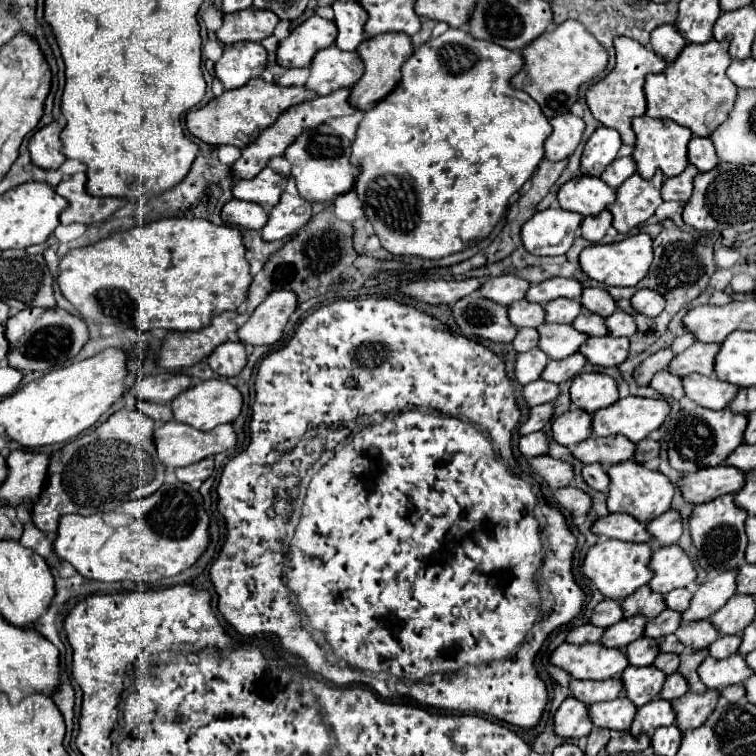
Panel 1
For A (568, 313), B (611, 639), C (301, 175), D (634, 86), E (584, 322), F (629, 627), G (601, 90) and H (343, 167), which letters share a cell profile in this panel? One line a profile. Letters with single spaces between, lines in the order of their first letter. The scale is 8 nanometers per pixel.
A
B F
C H
D G
E

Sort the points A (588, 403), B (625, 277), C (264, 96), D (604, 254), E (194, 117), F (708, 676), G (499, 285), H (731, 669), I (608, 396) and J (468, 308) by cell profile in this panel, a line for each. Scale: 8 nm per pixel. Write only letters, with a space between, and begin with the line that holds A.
A I
B D
C E
F H
G
J

